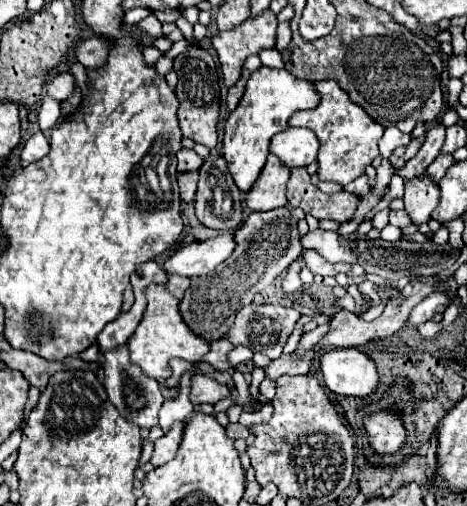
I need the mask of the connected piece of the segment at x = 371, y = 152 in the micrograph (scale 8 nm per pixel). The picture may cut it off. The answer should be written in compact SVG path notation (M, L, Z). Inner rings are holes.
M317 81L313 85L317 87L317 93L321 95L319 105L311 111L295 113L289 119L289 125L307 127L315 131L321 143L319 155L317 155L319 179L347 185L353 179L357 179L361 173L365 173L365 167L371 165L371 161L379 155L377 143L385 129L377 121L373 121L363 109L359 109L357 103L349 101L349 95L337 85L337 81Z

